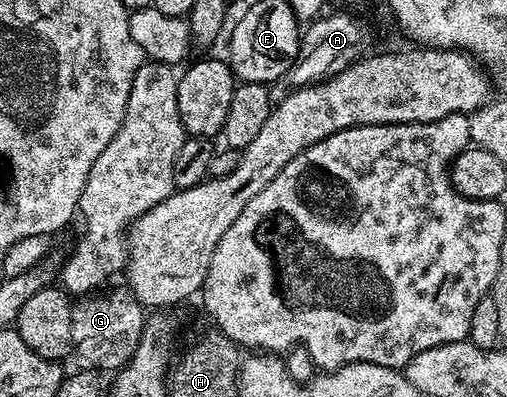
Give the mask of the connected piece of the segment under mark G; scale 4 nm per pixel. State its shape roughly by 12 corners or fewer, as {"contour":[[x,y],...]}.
{"contour":[[129,287],[72,305],[73,367],[111,372],[146,310]]}

